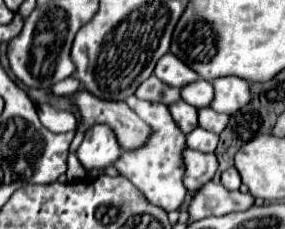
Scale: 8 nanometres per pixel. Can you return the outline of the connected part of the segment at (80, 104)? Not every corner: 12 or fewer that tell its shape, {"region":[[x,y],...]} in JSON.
{"region":[[87,90],[69,102],[81,114],[81,146],[85,130],[107,124],[123,150],[149,140],[149,126],[125,102],[103,100]]}

